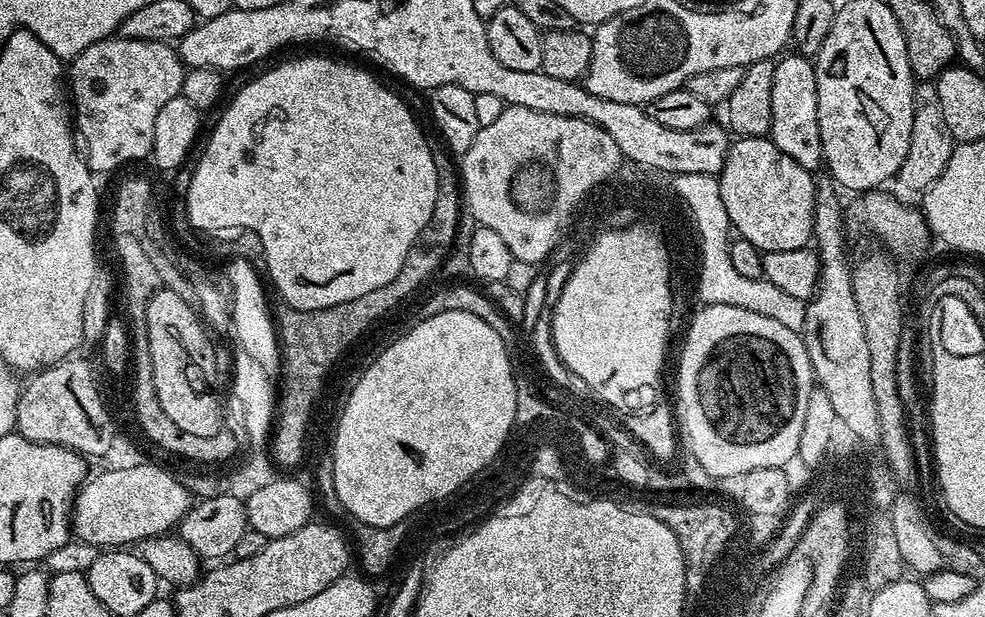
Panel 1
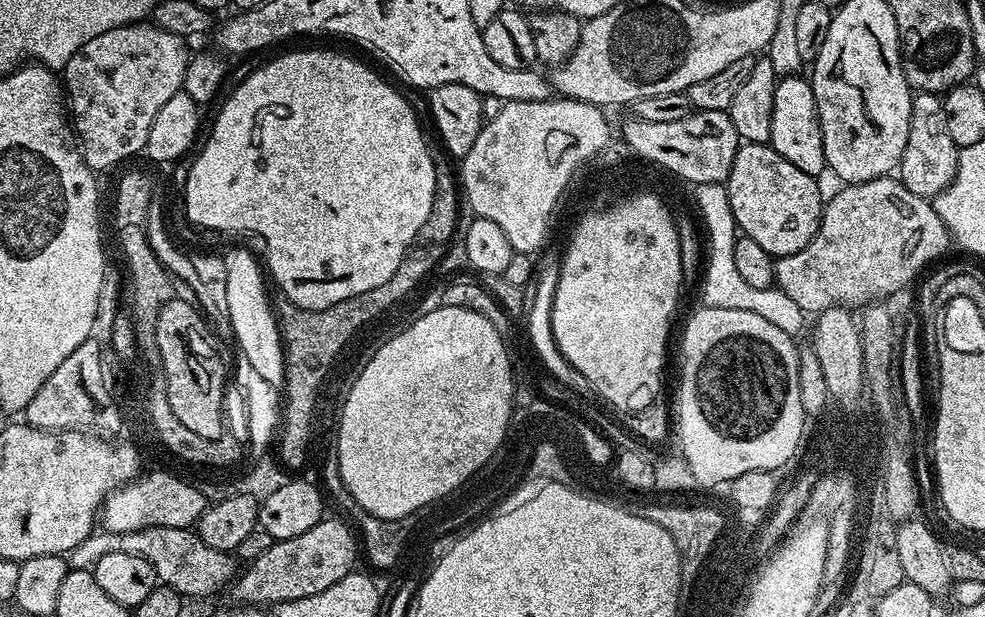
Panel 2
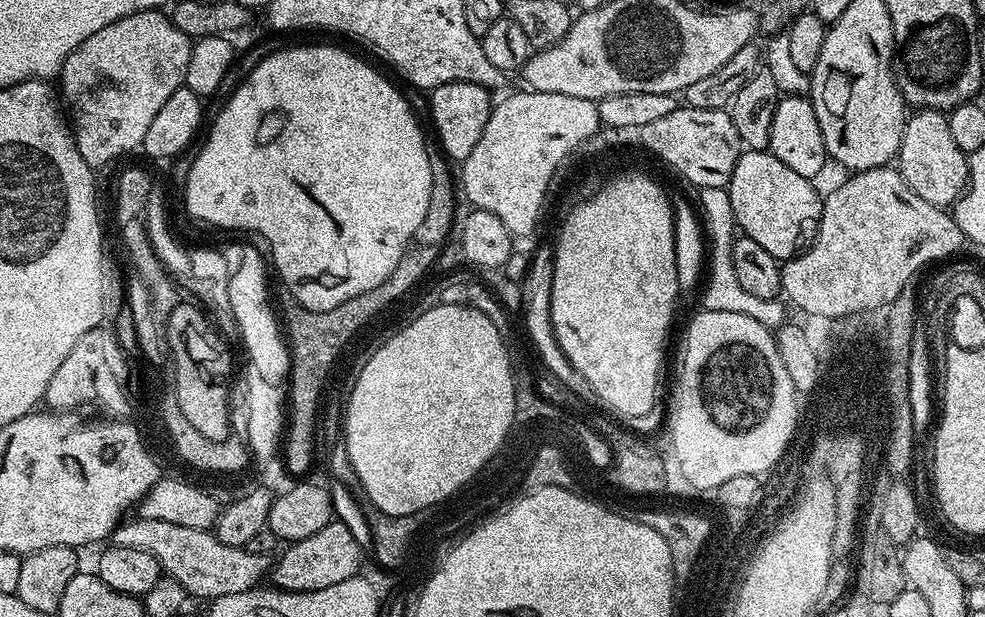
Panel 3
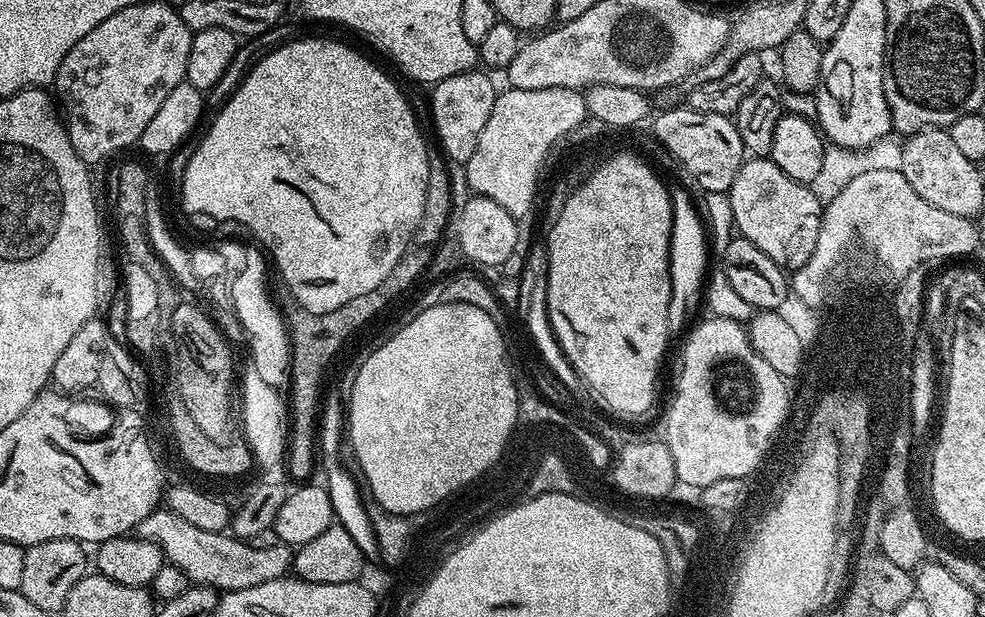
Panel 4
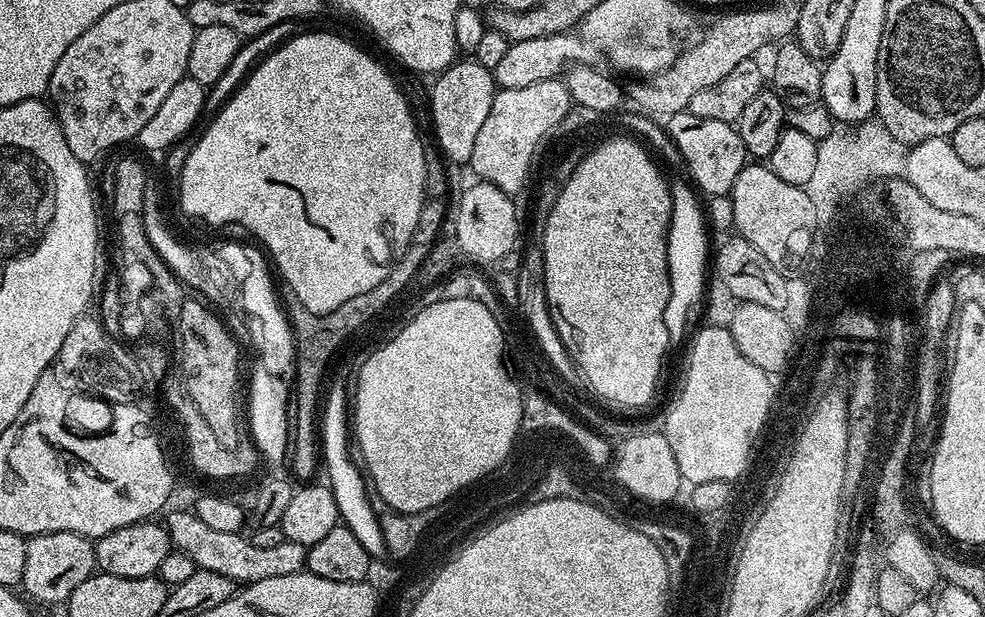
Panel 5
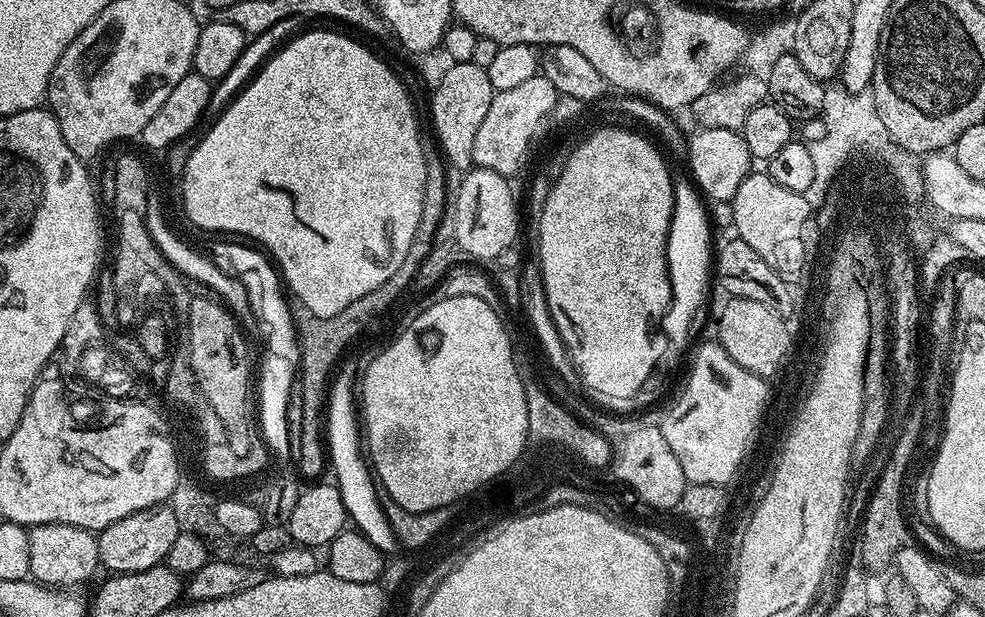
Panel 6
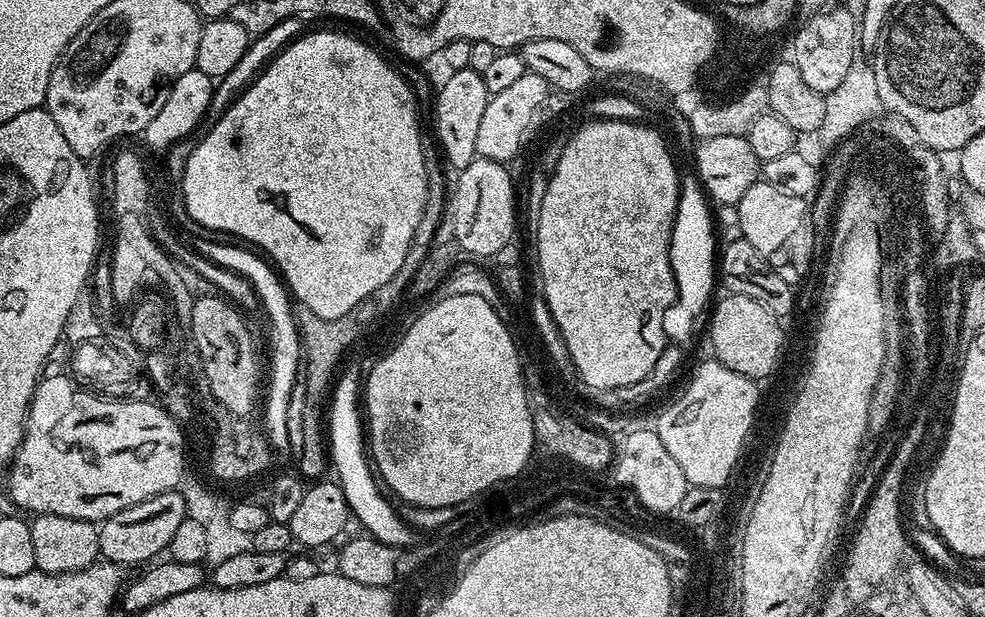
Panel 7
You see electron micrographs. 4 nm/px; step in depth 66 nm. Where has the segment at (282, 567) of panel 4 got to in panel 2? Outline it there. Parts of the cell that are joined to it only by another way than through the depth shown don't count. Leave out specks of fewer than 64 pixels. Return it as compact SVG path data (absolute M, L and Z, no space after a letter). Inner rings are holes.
M150 526L146 530L129 532L93 531L72 552L67 553L67 563L72 568L91 569L105 554L138 554L150 562L157 581L163 587L173 588L181 597L208 596L219 588L227 589L238 572L238 564L229 553L214 550L201 538L199 531L192 528L167 528Z

